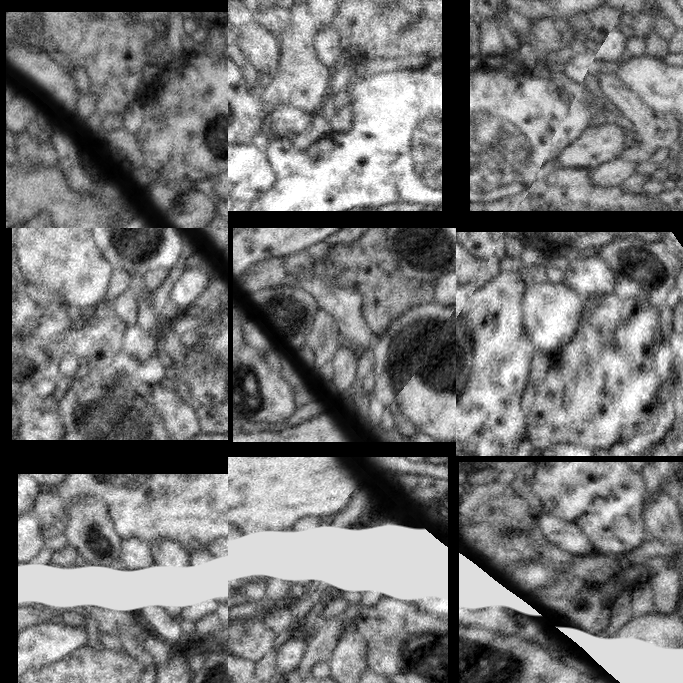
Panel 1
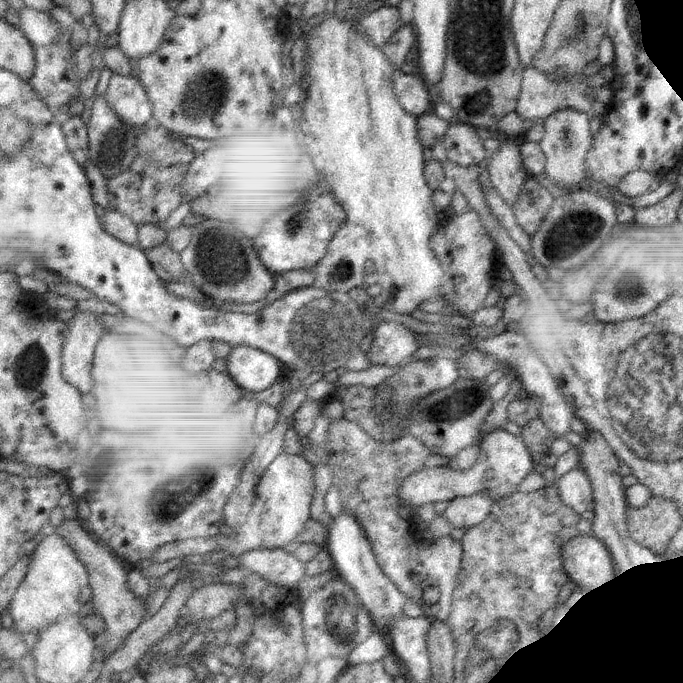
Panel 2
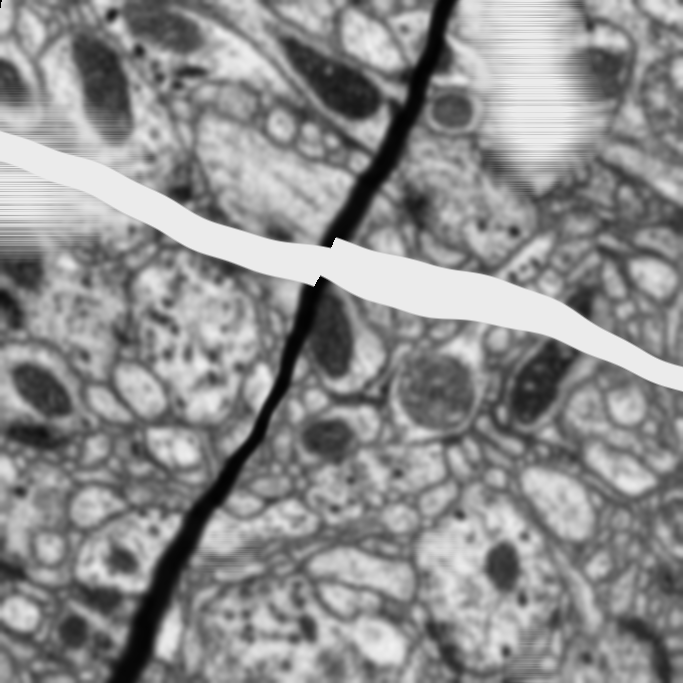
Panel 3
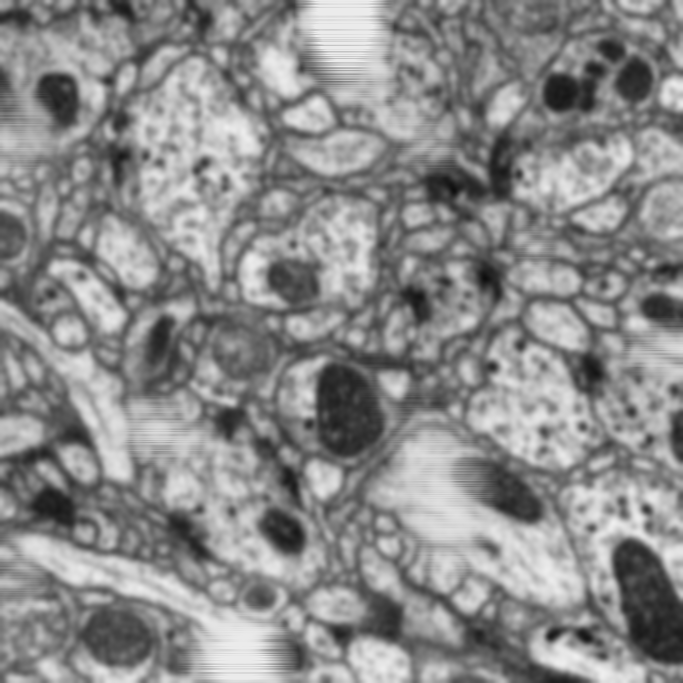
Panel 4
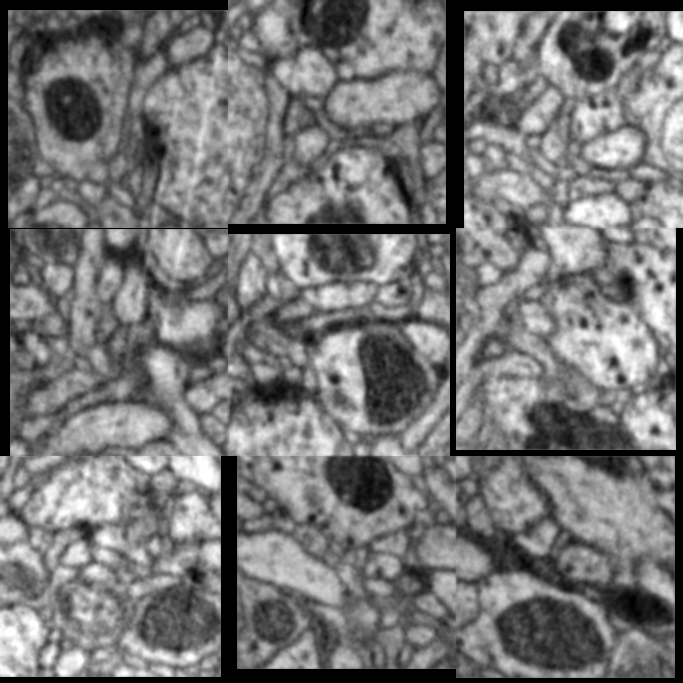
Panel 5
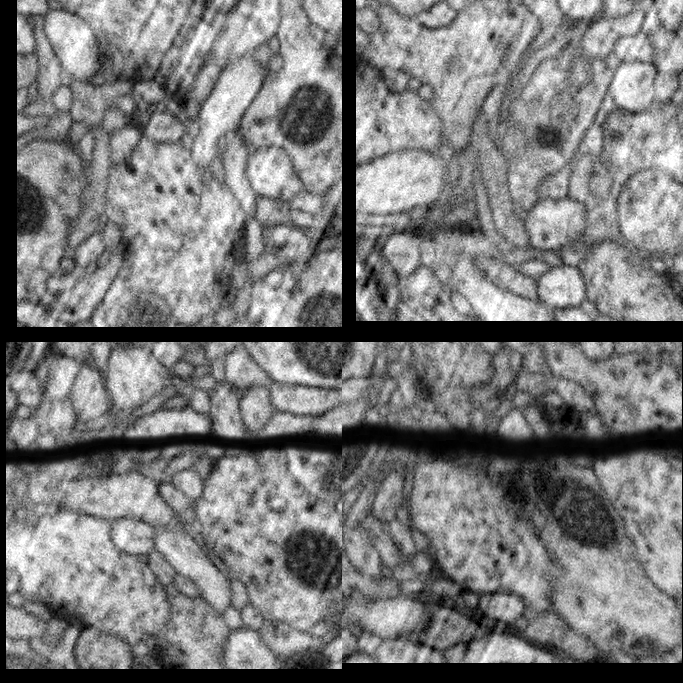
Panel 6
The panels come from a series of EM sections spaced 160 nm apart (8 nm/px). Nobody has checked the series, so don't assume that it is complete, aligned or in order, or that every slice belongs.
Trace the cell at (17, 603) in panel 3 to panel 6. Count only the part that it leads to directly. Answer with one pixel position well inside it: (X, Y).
(632, 86)

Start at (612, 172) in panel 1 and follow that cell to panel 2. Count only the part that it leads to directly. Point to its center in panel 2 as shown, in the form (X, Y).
(40, 29)

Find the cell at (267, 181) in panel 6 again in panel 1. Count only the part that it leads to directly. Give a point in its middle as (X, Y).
(240, 170)

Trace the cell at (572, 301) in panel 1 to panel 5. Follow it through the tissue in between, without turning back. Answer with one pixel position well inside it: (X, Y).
(576, 245)

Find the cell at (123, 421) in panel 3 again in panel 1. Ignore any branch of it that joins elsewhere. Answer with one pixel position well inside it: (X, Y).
(587, 276)

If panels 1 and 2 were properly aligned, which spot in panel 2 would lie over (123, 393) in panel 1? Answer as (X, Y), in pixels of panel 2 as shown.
(368, 403)

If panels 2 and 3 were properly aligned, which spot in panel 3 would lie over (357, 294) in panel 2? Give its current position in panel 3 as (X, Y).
(421, 341)

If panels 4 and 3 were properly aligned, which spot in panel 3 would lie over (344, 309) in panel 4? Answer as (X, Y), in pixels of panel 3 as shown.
(333, 431)

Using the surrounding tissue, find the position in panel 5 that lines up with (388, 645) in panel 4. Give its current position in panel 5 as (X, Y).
(465, 588)

